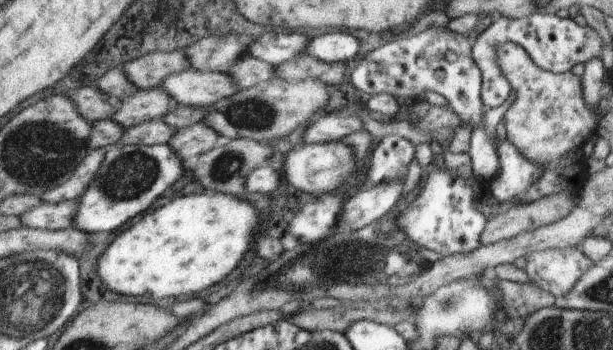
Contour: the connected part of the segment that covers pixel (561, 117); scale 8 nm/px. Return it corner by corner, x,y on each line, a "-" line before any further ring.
506,42
496,48
496,62
500,71
517,92
517,99
503,118
506,139
521,156
542,169
537,180
520,196
523,205
549,195
567,192
579,198
573,182
561,182
565,176
553,176
565,168
568,157
583,147
597,130
596,118
582,95
582,80
571,71
553,73
538,67
522,46

